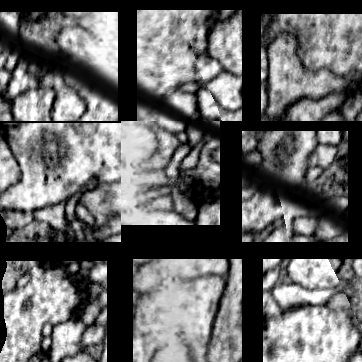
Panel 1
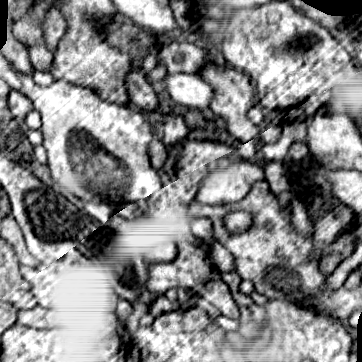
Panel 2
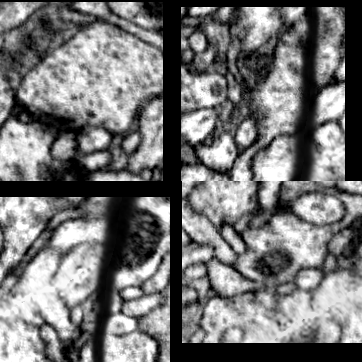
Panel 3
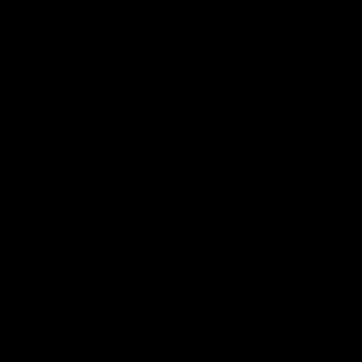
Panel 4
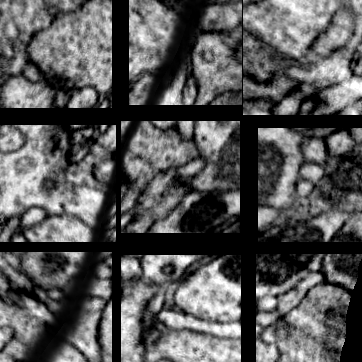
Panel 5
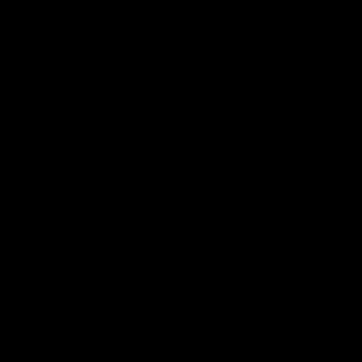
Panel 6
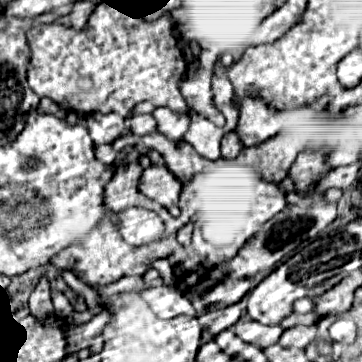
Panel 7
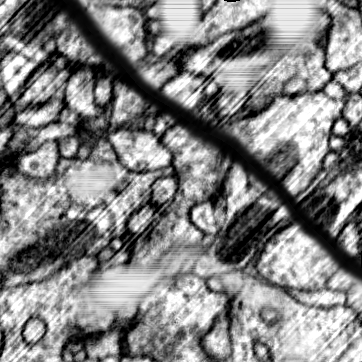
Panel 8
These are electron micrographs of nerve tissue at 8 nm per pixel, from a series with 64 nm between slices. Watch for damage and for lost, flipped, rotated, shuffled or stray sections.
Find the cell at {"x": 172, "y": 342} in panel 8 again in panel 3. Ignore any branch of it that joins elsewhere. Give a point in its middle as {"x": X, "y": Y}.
{"x": 14, "y": 350}

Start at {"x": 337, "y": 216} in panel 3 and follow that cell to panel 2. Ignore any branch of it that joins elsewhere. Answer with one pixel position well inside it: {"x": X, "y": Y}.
{"x": 237, "y": 223}

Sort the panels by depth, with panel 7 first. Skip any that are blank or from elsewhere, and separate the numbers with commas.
7, 1, 5, 3, 2, 8

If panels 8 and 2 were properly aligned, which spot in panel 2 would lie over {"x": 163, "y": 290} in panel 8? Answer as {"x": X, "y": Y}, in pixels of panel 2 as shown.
{"x": 192, "y": 326}

